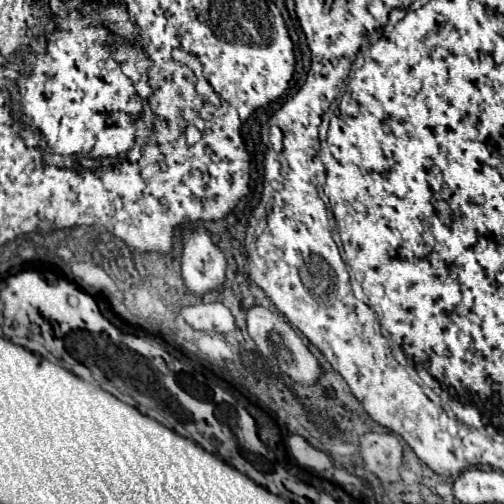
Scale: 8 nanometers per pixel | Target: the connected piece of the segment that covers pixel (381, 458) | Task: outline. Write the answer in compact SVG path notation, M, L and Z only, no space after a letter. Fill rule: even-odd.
M366 433L362 437L362 459L366 469L370 469L374 475L378 475L380 481L392 483L398 481L398 469L402 465L402 445L396 435L392 433Z

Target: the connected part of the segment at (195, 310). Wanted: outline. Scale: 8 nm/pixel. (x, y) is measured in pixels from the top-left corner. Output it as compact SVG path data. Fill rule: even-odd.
M220 301L186 305L182 307L182 317L198 331L216 331L224 335L234 331L234 317L230 309Z

